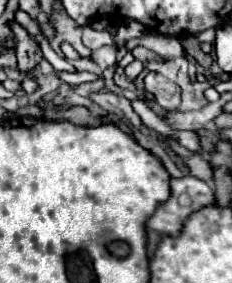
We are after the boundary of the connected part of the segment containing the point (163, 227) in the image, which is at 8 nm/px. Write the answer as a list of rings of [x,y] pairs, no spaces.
[[[171,177],[171,197],[147,219],[147,227],[165,235],[179,235],[183,221],[193,211],[213,203],[213,189],[197,177]]]

